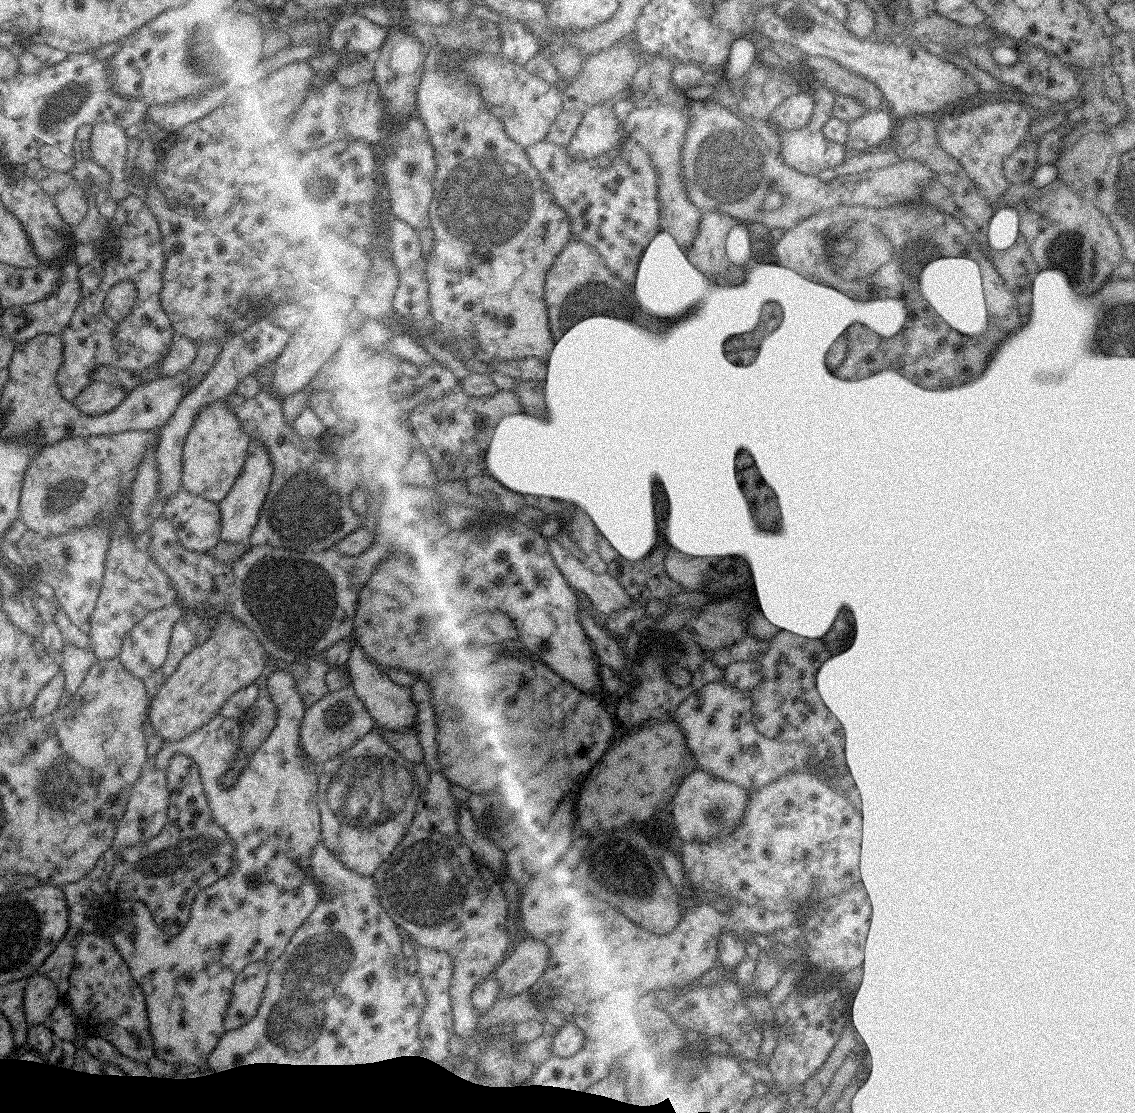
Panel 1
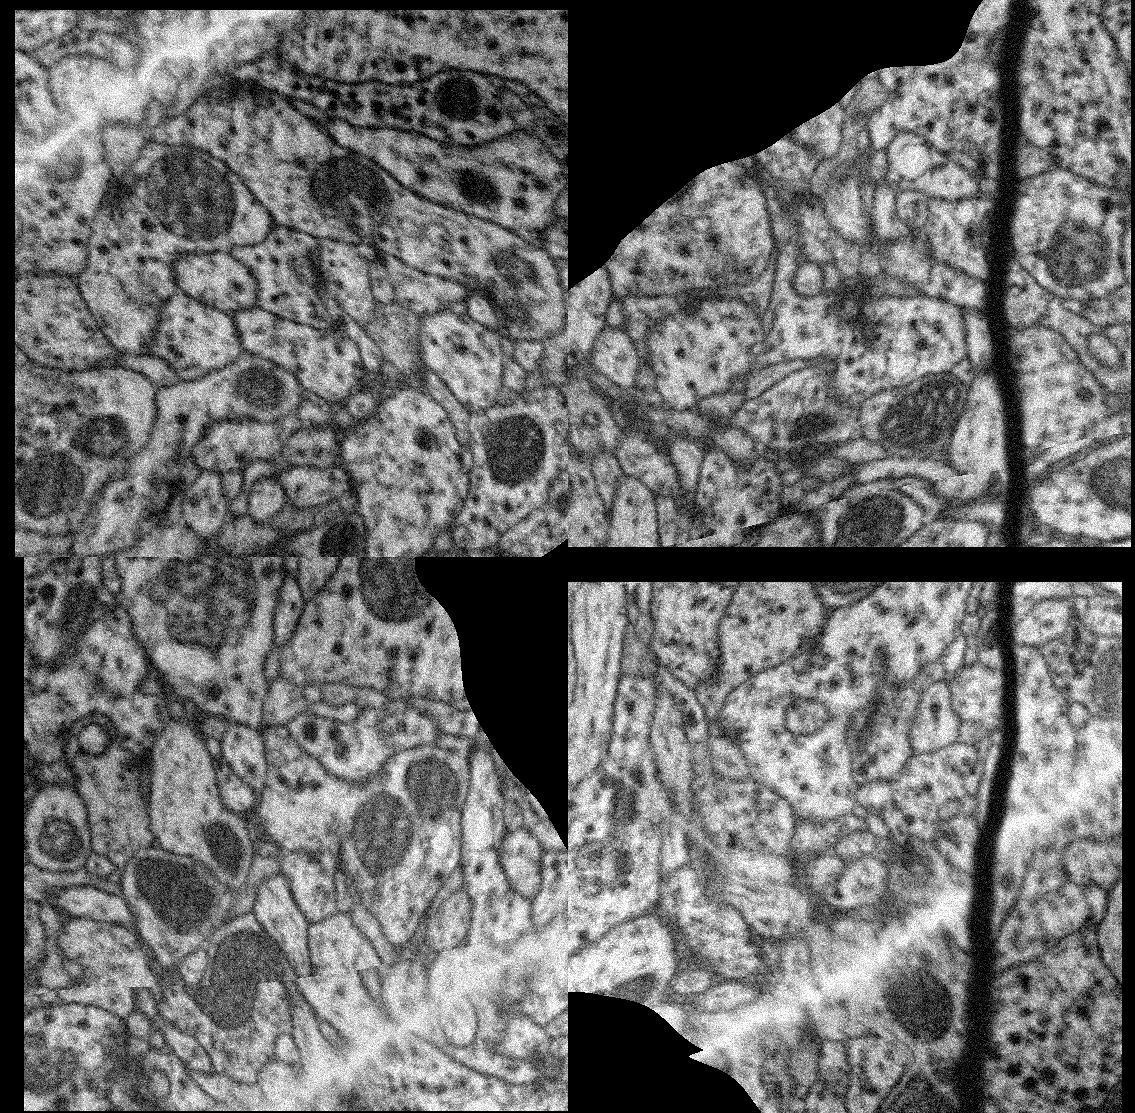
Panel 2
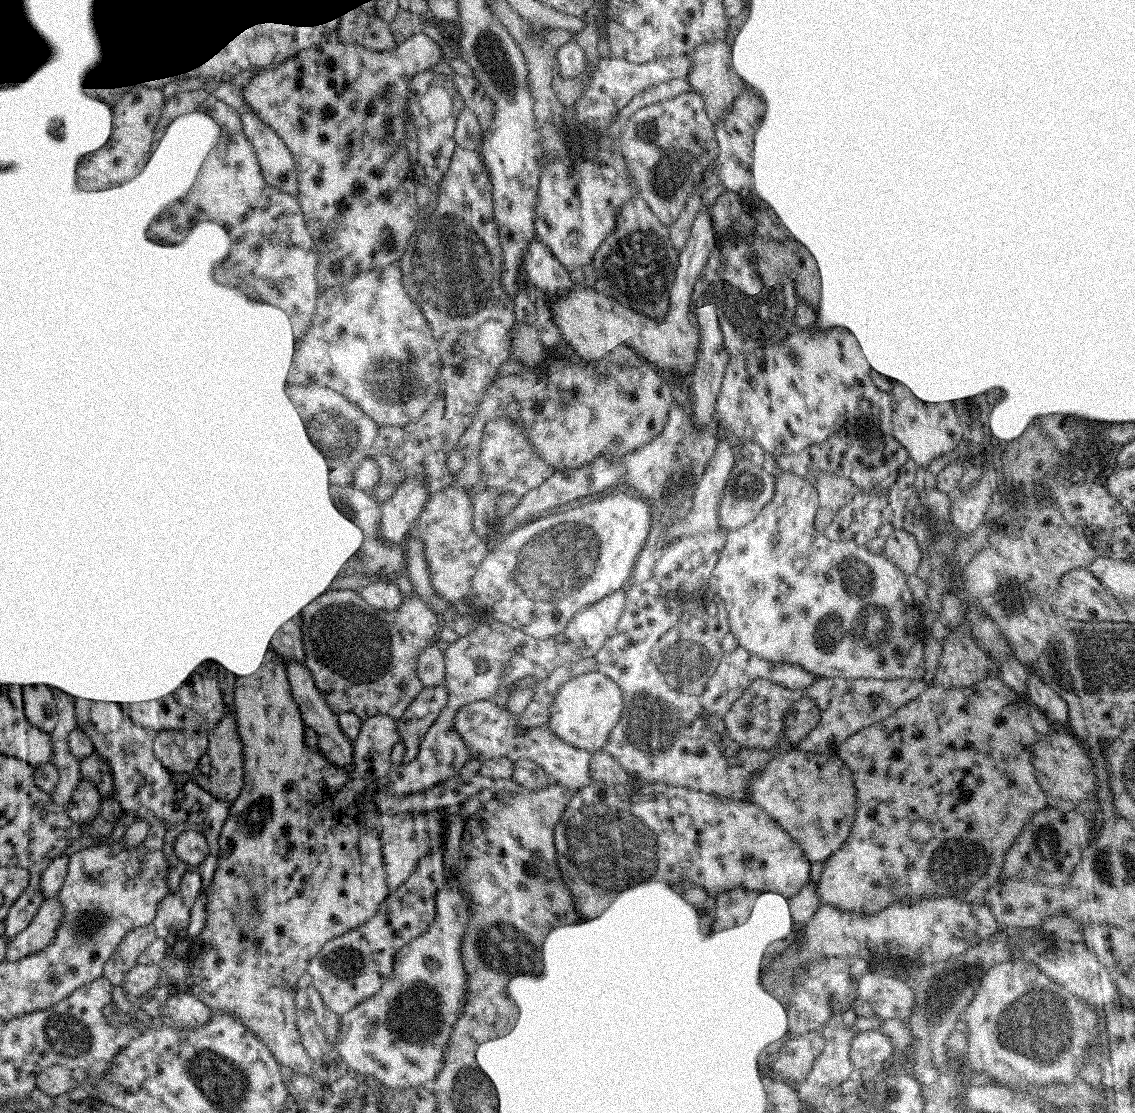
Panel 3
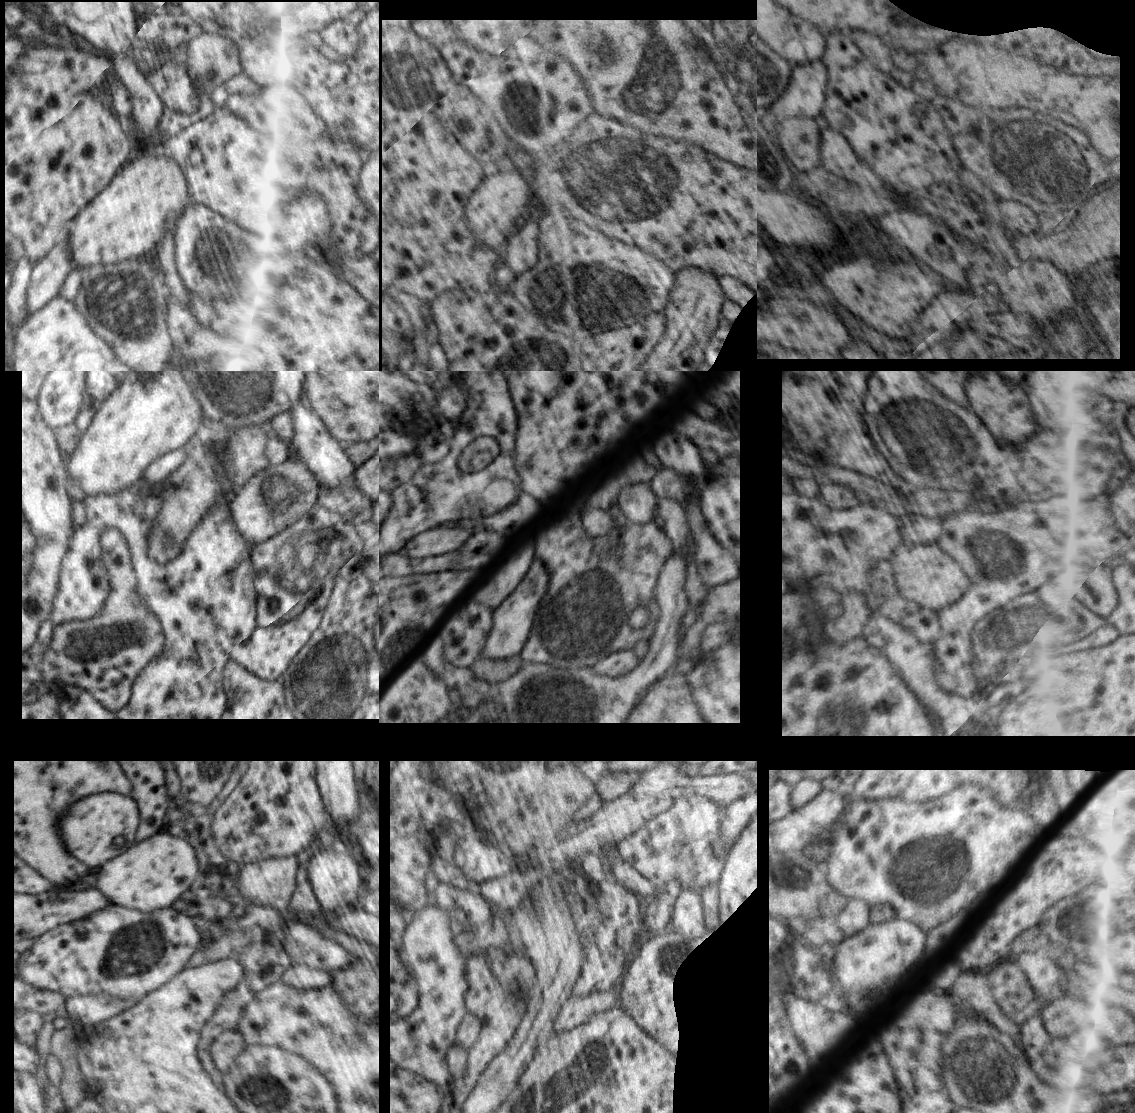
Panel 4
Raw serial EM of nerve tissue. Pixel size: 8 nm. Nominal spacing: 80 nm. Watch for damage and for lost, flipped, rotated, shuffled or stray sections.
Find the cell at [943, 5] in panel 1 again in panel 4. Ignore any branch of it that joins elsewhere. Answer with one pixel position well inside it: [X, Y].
[840, 160]

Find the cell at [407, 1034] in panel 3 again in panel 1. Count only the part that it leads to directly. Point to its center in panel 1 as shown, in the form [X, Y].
[332, 113]

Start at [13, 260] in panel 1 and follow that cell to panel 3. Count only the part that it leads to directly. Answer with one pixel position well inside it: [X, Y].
[36, 935]

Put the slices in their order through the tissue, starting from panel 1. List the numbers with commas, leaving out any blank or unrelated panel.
1, 4, 2, 3

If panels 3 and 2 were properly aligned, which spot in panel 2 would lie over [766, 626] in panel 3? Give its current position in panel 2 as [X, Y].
[1041, 743]

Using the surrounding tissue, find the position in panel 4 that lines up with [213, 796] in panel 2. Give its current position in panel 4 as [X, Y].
[120, 394]

